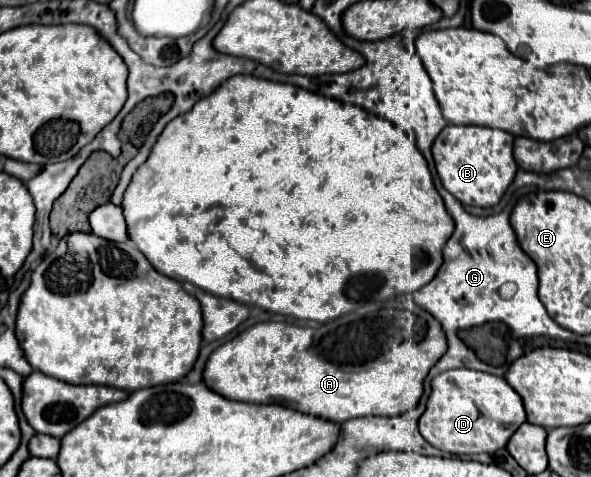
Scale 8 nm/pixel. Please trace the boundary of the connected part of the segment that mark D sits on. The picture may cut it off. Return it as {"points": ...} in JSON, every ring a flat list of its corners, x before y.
{"points":[[468,368,446,370,432,378,432,392,426,410,420,416,420,434,432,446,448,454,478,454,504,448,514,430,526,422,522,398,508,386,504,378,476,372]]}

